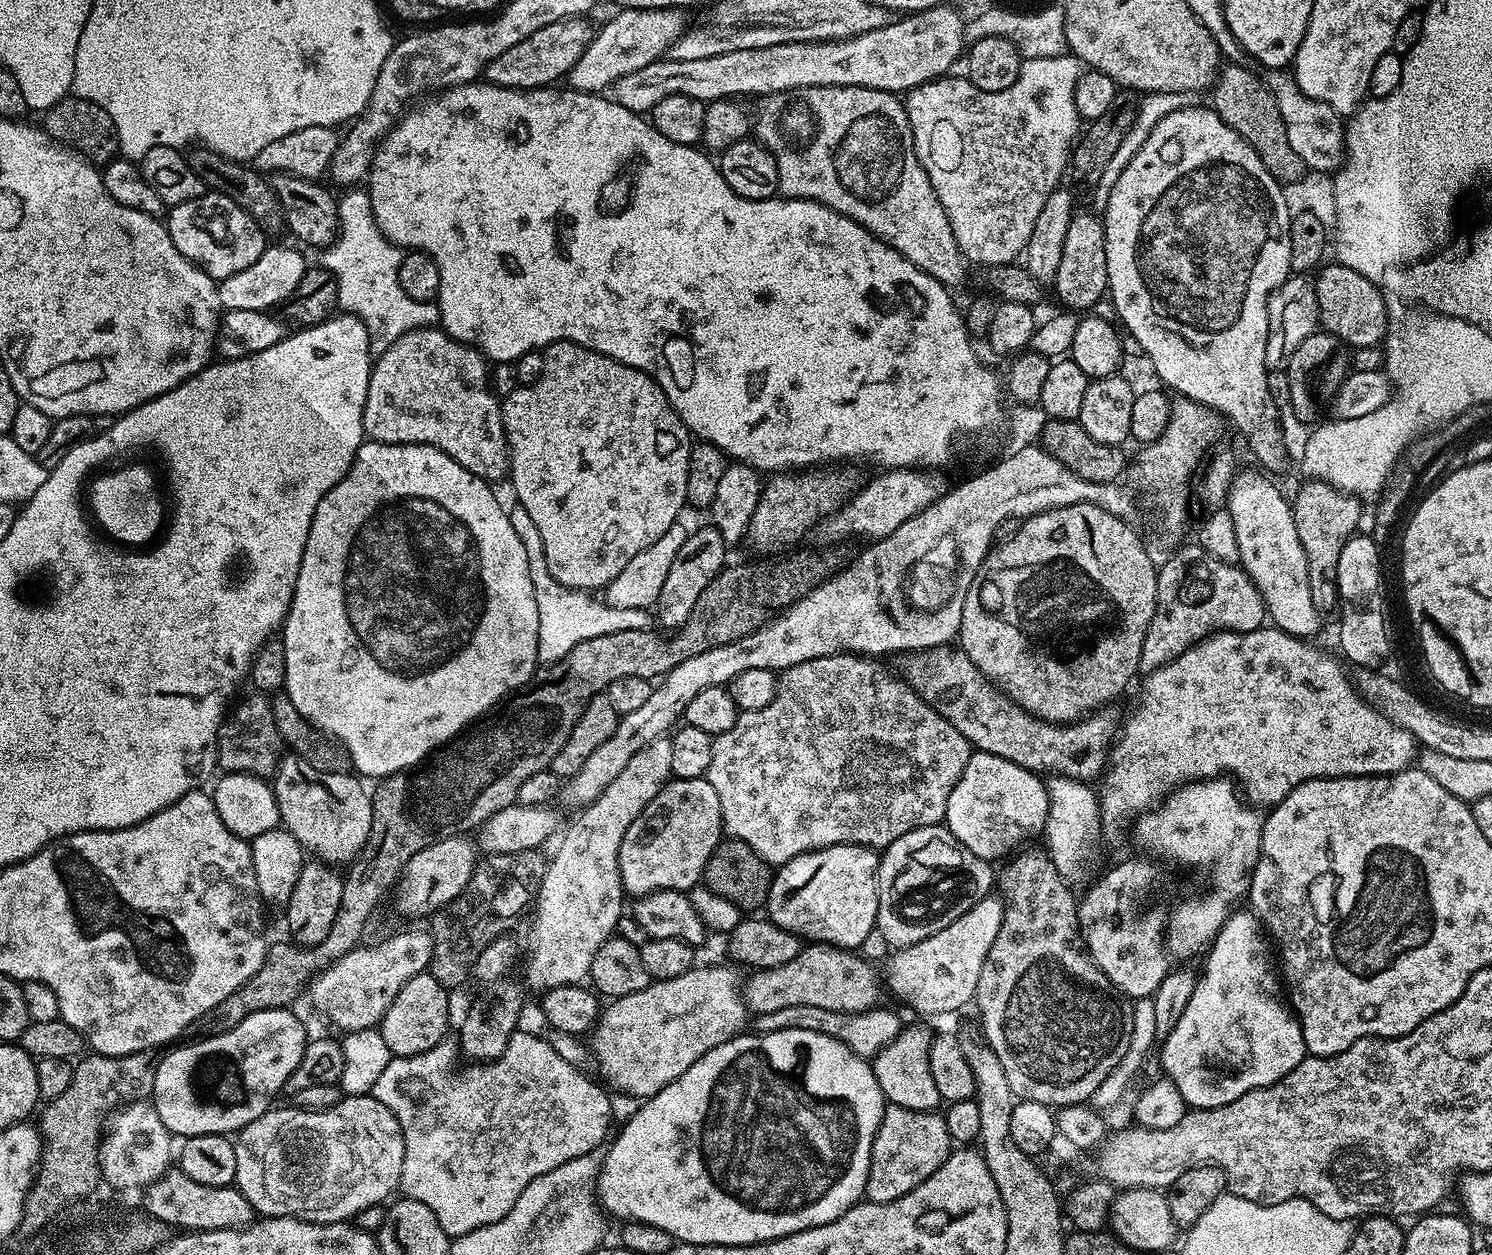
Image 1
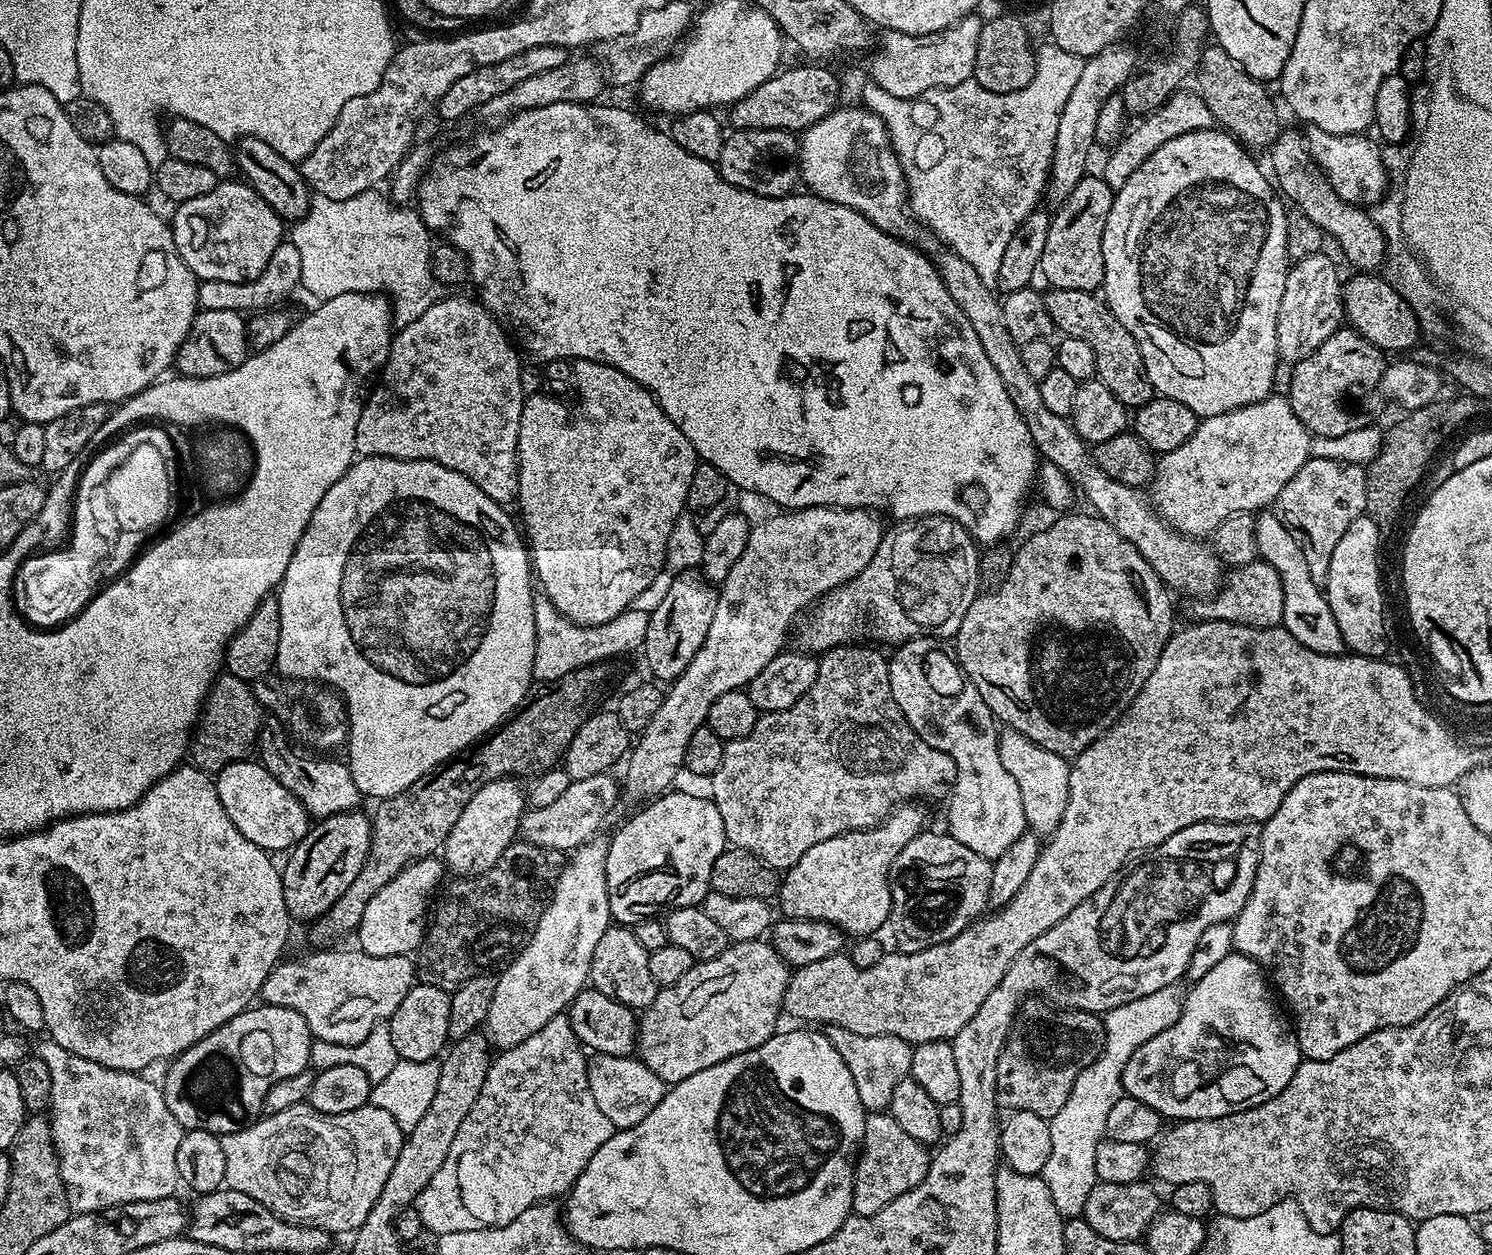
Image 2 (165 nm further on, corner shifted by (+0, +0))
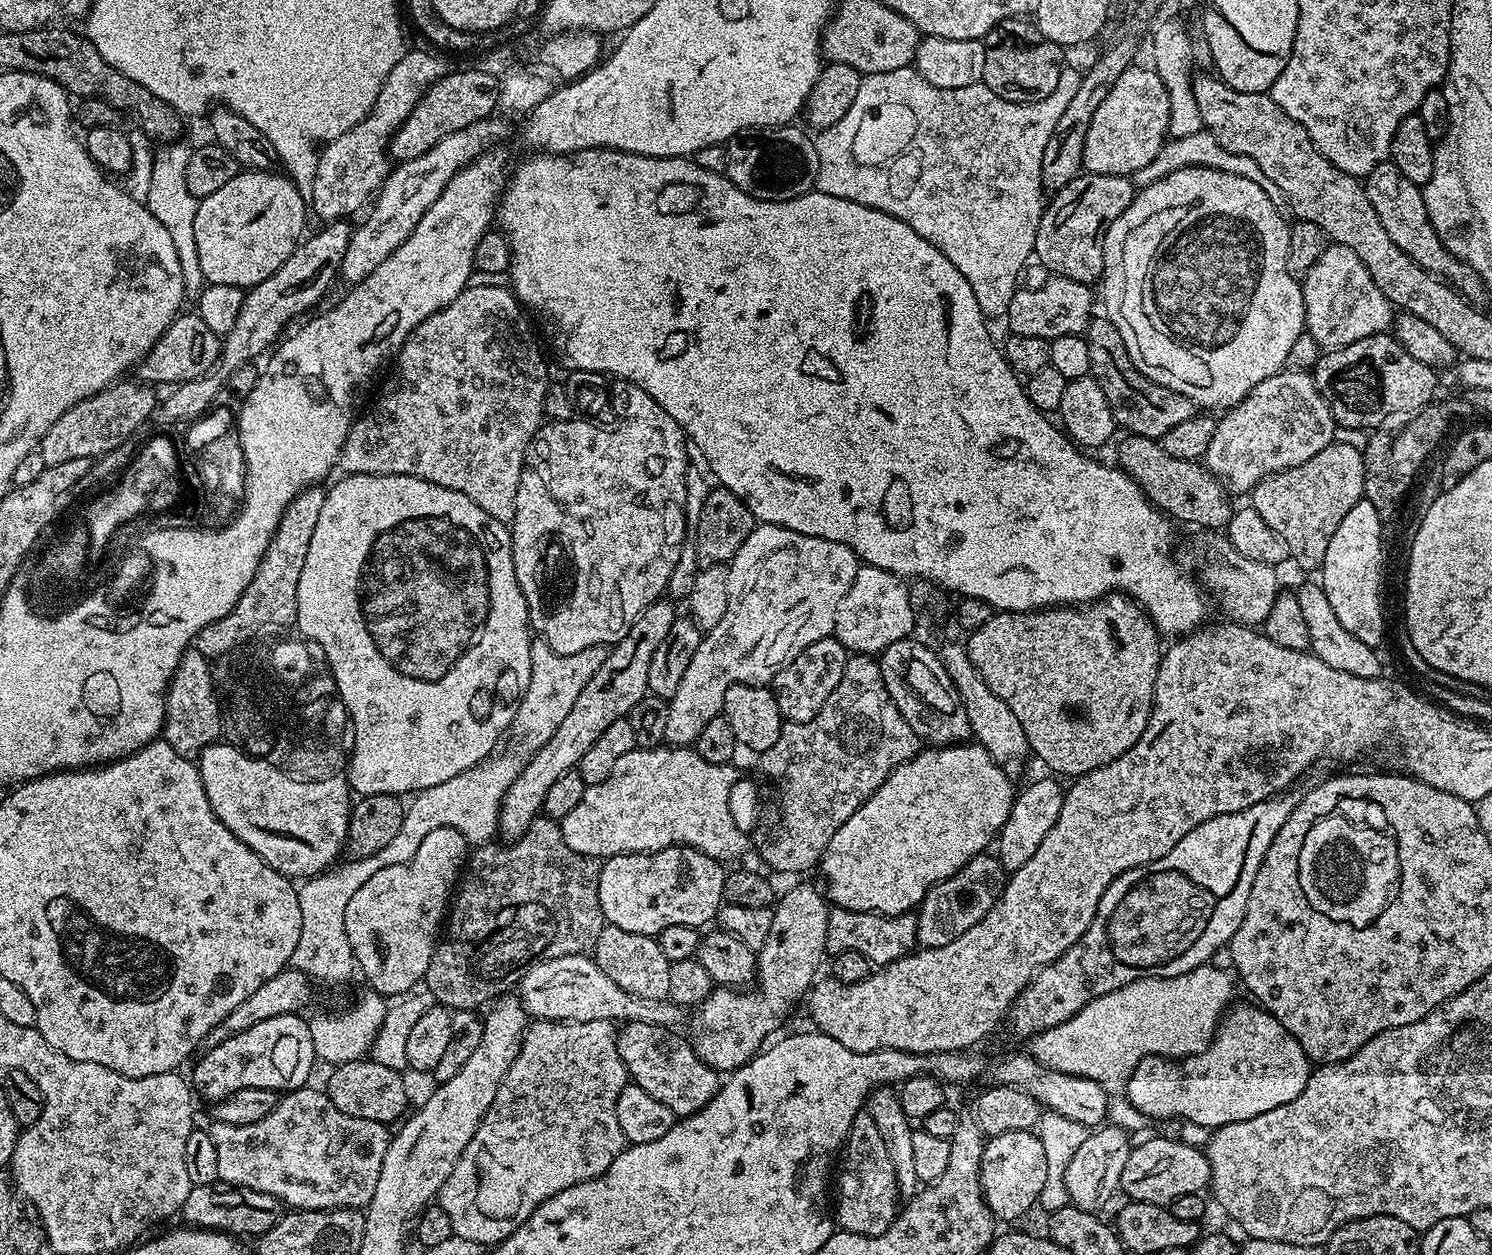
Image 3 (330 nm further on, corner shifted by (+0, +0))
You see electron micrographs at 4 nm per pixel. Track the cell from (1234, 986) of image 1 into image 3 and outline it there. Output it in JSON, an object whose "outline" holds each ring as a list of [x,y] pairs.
{"outline":[[[1255,1003],[1252,1004],[1236,1004],[1221,1019],[1211,1042],[1198,1054],[1183,1057],[1179,1062],[1166,1056],[1142,1058],[1126,1081],[1126,1098],[1129,1102],[1145,1118],[1180,1116],[1181,1121],[1189,1120],[1215,1130],[1230,1122],[1242,1122],[1258,1114],[1266,1114],[1266,1110],[1274,1110],[1274,1106],[1282,1106],[1298,1098],[1298,1094],[1304,1092],[1310,1075],[1309,1058],[1302,1046],[1298,1046],[1295,1038],[1288,1033],[1286,1026],[1278,1022],[1278,1018]]]}

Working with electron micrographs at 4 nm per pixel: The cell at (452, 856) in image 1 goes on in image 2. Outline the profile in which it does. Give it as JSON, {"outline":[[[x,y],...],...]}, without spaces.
{"outline":[[[516,778],[486,782],[466,802],[466,810],[462,810],[458,822],[454,822],[454,830],[446,838],[442,849],[442,859],[453,877],[467,878],[481,876],[490,870],[502,858],[502,854],[517,839],[520,831],[520,819],[526,811],[526,792],[521,781]]]}

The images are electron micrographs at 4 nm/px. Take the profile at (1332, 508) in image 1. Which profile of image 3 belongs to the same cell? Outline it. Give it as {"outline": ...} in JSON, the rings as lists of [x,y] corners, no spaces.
{"outline":[[[1327,444],[1322,450],[1318,450],[1318,454],[1314,454],[1314,458],[1302,462],[1302,466],[1290,466],[1290,470],[1282,470],[1258,482],[1251,490],[1250,499],[1250,507],[1258,510],[1258,514],[1262,514],[1262,518],[1266,518],[1266,522],[1270,522],[1274,530],[1278,530],[1282,538],[1286,538],[1291,563],[1315,573],[1324,566],[1326,550],[1330,547],[1330,538],[1334,538],[1334,530],[1338,530],[1338,522],[1346,518],[1350,506],[1365,499],[1364,453],[1352,444]]]}

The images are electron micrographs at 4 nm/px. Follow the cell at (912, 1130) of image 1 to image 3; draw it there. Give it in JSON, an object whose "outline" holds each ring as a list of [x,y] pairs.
{"outline":[[[861,1110],[854,1118],[848,1138],[842,1149],[844,1173],[840,1176],[840,1197],[834,1200],[834,1220],[843,1231],[877,1236],[896,1220],[898,1189],[894,1178],[894,1166],[886,1150],[886,1142],[878,1135],[878,1126],[867,1110]]]}

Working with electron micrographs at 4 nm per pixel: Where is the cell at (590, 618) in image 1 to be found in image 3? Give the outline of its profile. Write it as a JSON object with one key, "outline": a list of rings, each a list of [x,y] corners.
{"outline":[[[533,639],[532,653],[530,654],[530,682],[526,686],[524,696],[514,714],[512,725],[508,728],[506,739],[493,751],[492,755],[475,764],[473,768],[467,768],[462,774],[450,778],[450,782],[442,782],[438,786],[430,786],[425,792],[415,793],[411,797],[412,804],[410,800],[404,809],[402,827],[398,829],[398,834],[394,834],[394,839],[388,845],[382,846],[382,850],[378,850],[373,856],[349,859],[349,864],[342,865],[343,863],[341,863],[329,871],[321,872],[318,876],[305,879],[299,885],[302,934],[298,934],[298,946],[294,946],[291,967],[304,973],[309,981],[325,980],[328,984],[336,984],[339,980],[346,979],[351,974],[352,968],[354,972],[352,947],[346,938],[346,922],[344,921],[346,905],[350,903],[352,891],[362,882],[366,882],[366,878],[370,878],[370,874],[378,874],[378,870],[386,870],[386,866],[404,864],[410,858],[414,858],[414,854],[418,854],[418,846],[422,846],[422,838],[426,838],[426,834],[430,834],[430,830],[453,828],[461,832],[468,839],[469,845],[472,846],[486,843],[492,835],[495,837],[500,823],[502,798],[506,794],[506,790],[510,790],[510,786],[518,778],[518,774],[522,774],[522,770],[528,765],[530,758],[534,758],[534,754],[538,754],[538,750],[542,750],[542,746],[546,746],[546,742],[550,742],[554,730],[558,730],[558,726],[564,721],[566,714],[570,714],[570,710],[574,710],[574,702],[578,702],[578,694],[582,694],[586,682],[590,682],[590,678],[594,678],[594,674],[598,674],[598,666],[602,666],[602,662],[606,662],[608,654],[609,649],[605,645],[599,644],[598,646],[590,646],[578,654],[563,656],[550,650],[550,646],[544,640]]]}

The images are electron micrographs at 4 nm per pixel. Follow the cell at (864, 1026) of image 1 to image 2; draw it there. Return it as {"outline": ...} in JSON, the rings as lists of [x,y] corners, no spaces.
{"outline":[[[827,1025],[828,1041],[842,1054],[842,1062],[850,1070],[850,1078],[854,1078],[854,1086],[858,1086],[858,1098],[868,1112],[883,1112],[894,1098],[894,1088],[910,1073],[913,1045],[907,1044],[897,1036],[886,1034],[854,1034],[854,1030],[842,1030],[842,1026]]]}

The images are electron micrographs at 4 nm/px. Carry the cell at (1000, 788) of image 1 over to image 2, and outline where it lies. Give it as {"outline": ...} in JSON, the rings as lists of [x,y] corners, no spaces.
{"outline":[[[919,636],[899,645],[888,661],[890,690],[906,722],[927,744],[943,748],[956,763],[956,780],[947,797],[947,835],[991,862],[1024,835],[1029,827],[1026,810],[1022,810],[1018,782],[998,758],[998,721],[960,669],[953,649],[944,644],[935,636]]]}

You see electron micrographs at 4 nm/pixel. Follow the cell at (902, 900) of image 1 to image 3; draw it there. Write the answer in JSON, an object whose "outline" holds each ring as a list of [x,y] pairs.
{"outline":[[[981,854],[975,856],[962,870],[958,870],[950,878],[946,878],[924,895],[924,900],[915,913],[918,922],[916,943],[920,948],[937,948],[946,946],[946,942],[954,942],[970,926],[974,926],[988,911],[996,905],[1000,895],[1004,893],[1006,873],[995,855]]]}

